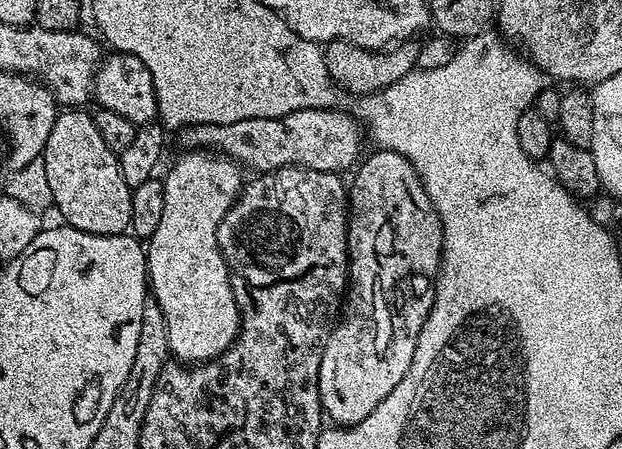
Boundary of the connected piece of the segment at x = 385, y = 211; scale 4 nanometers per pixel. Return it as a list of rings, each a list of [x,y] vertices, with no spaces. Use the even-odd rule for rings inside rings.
[[[388,149],[375,151],[372,157],[364,156],[361,164],[354,170],[355,178],[349,181],[349,212],[347,214],[347,260],[349,262],[349,284],[345,294],[345,300],[341,306],[341,316],[331,331],[331,338],[325,347],[325,355],[321,355],[321,371],[319,372],[319,398],[323,404],[323,412],[331,417],[336,426],[350,427],[361,423],[401,379],[405,379],[405,371],[409,371],[409,363],[413,363],[413,351],[417,347],[417,335],[421,335],[421,327],[429,315],[429,311],[435,302],[435,282],[439,279],[439,260],[443,258],[443,228],[441,219],[429,199],[429,195],[423,190],[421,179],[409,163],[401,155],[397,155]]]

